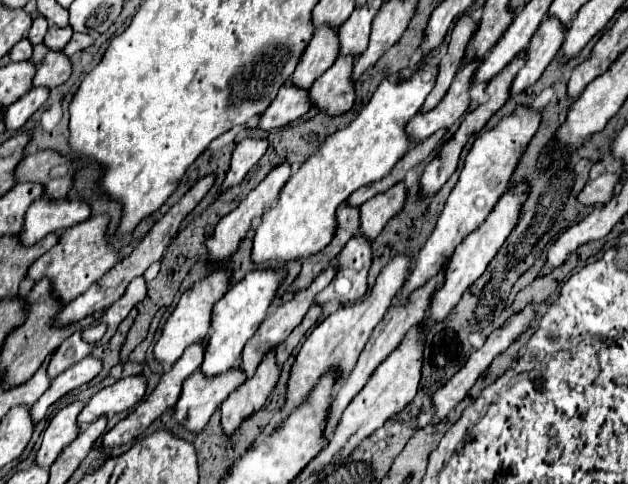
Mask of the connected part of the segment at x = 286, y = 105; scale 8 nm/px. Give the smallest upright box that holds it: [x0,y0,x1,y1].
[258,82,310,130]

